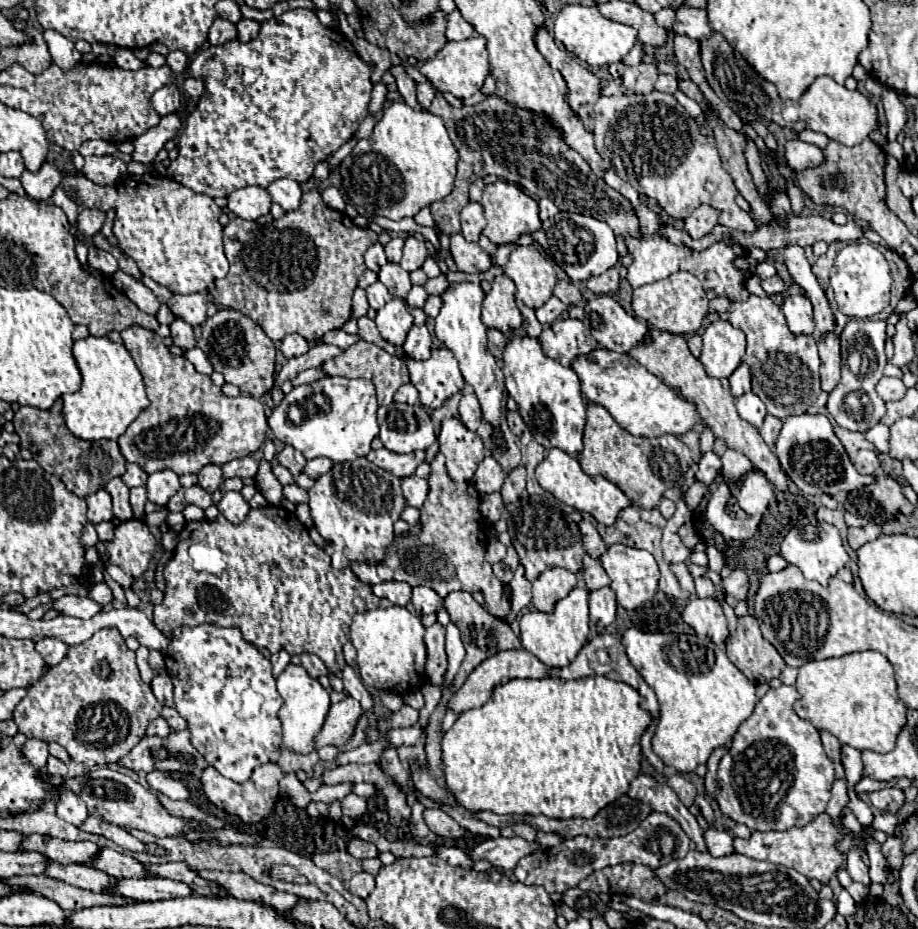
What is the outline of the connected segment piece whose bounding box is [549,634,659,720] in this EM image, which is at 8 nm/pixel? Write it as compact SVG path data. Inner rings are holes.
M601 634L593 640L589 640L577 654L577 658L565 668L551 668L549 671L551 677L561 678L565 680L579 679L583 676L593 676L593 674L599 674L599 676L607 676L611 680L619 680L619 682L625 682L629 684L631 688L635 688L645 702L641 702L641 708L647 710L651 714L651 720L655 720L655 716L659 714L659 702L657 702L657 696L655 692L645 684L645 680L639 676L639 672L631 666L621 642L619 642L619 636L617 634Z

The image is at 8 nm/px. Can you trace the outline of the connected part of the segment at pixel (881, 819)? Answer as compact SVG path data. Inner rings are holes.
M883 812L883 814L877 814L877 816L873 818L871 828L873 828L873 830L883 830L883 832L889 836L891 832L895 832L897 824L899 824L897 816L893 816L893 814L889 814L889 812Z

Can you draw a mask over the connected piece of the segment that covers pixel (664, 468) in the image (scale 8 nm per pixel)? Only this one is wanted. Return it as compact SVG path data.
M599 404L587 406L583 444L585 448L579 454L579 464L583 472L589 476L605 476L609 482L613 482L627 494L633 506L645 510L657 508L665 490L683 486L685 474L689 470L689 460L691 460L689 448L677 436L671 434L659 438L631 436Z

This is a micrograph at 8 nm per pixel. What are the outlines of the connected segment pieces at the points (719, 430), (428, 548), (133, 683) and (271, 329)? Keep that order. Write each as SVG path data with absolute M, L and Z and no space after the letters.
M651 330L647 342L633 348L629 354L639 364L643 364L651 374L659 376L659 380L663 380L663 384L667 384L669 388L675 388L679 392L679 396L693 402L699 416L701 416L701 420L703 420L703 424L711 428L715 438L721 438L727 448L733 448L733 450L745 454L751 460L753 468L763 472L777 490L787 492L787 474L783 472L777 456L763 442L757 428L753 428L751 424L747 424L745 420L739 418L739 414L735 410L735 400L733 400L731 390L729 390L729 380L725 380L725 378L721 378L721 380L719 378L709 378L705 374L703 364L689 352L687 342L685 342L683 336Z
M437 454L431 462L429 494L421 506L421 532L419 534L395 534L391 548L387 548L387 560L383 564L351 564L351 570L359 580L367 584L377 584L373 580L373 568L379 582L399 580L409 586L429 586L439 596L447 596L453 590L479 592L483 596L483 606L501 620L507 618L511 602L505 598L505 586L493 576L491 564L485 560L485 534L479 522L479 492L473 484L453 482L445 470L443 454Z
M103 628L103 632L95 632L91 640L83 644L71 646L67 656L47 670L39 682L31 684L27 696L15 706L13 720L27 738L37 738L43 742L61 744L73 762L79 762L87 768L101 768L109 762L121 760L143 736L147 724L161 714L161 704L155 700L151 686L145 684L139 676L135 664L135 652L125 646L125 638L115 632L115 628Z
M309 190L303 194L299 210L287 212L283 218L273 220L271 228L243 218L233 218L223 228L225 256L231 268L223 280L215 282L211 296L223 308L243 312L259 324L273 342L279 342L283 336L293 332L307 340L319 340L325 332L341 328L351 318L353 290L365 272L363 254L375 242L377 234L373 230L355 226L347 214L343 218L341 212L327 208L317 190Z

